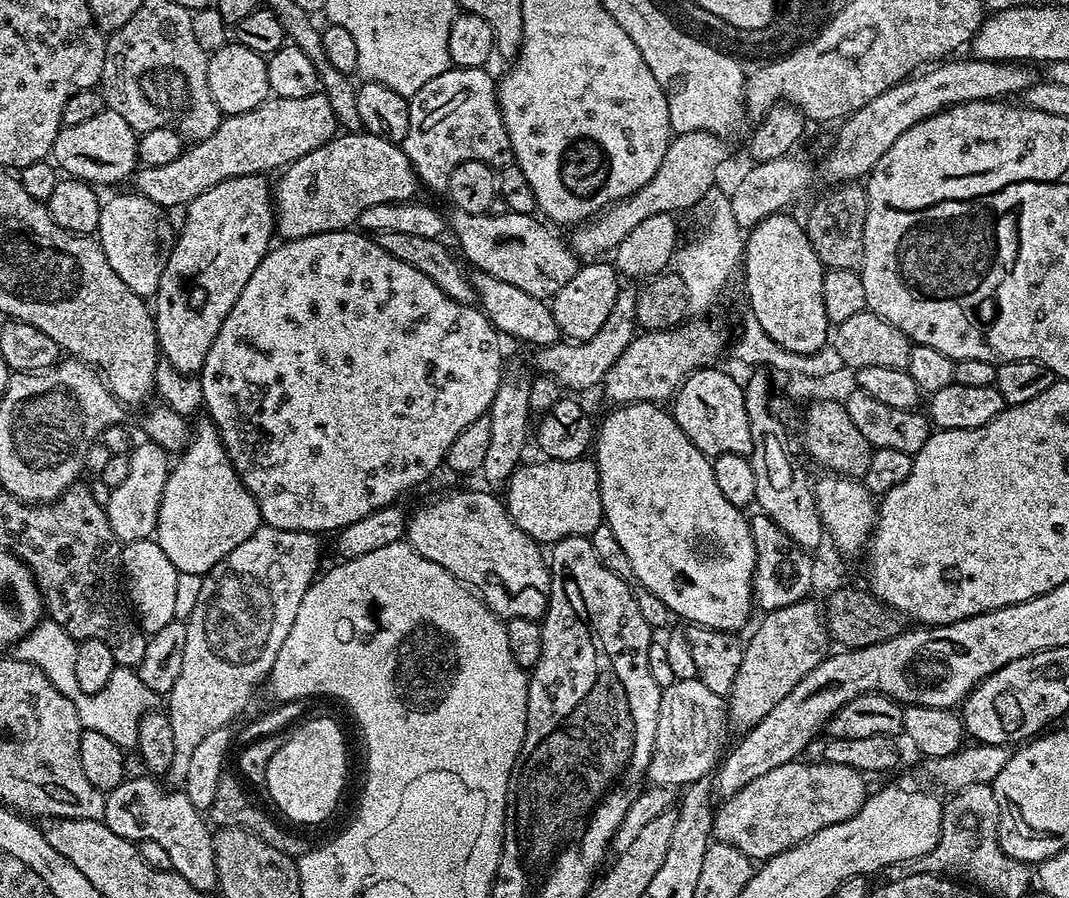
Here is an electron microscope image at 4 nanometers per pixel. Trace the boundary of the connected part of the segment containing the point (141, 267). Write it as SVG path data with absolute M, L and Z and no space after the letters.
M137 192L105 199L100 208L96 239L106 260L130 290L145 298L155 295L175 243L174 226L172 228L166 216L165 209Z

